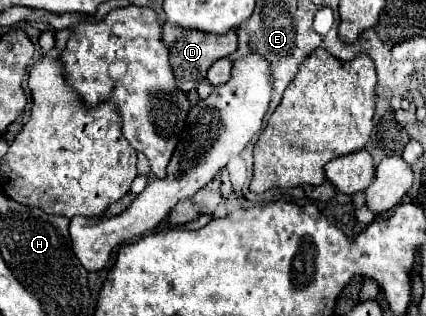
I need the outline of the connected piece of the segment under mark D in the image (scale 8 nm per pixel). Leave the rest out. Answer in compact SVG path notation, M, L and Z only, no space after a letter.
M171 22L163 24L163 42L167 46L171 46L171 66L175 72L175 78L181 86L181 90L193 90L197 88L197 84L205 78L207 68L225 56L231 56L237 50L237 34L235 30L229 30L227 34L219 36L219 34L207 34L207 32L199 32L199 30L187 30L181 26L175 26Z

